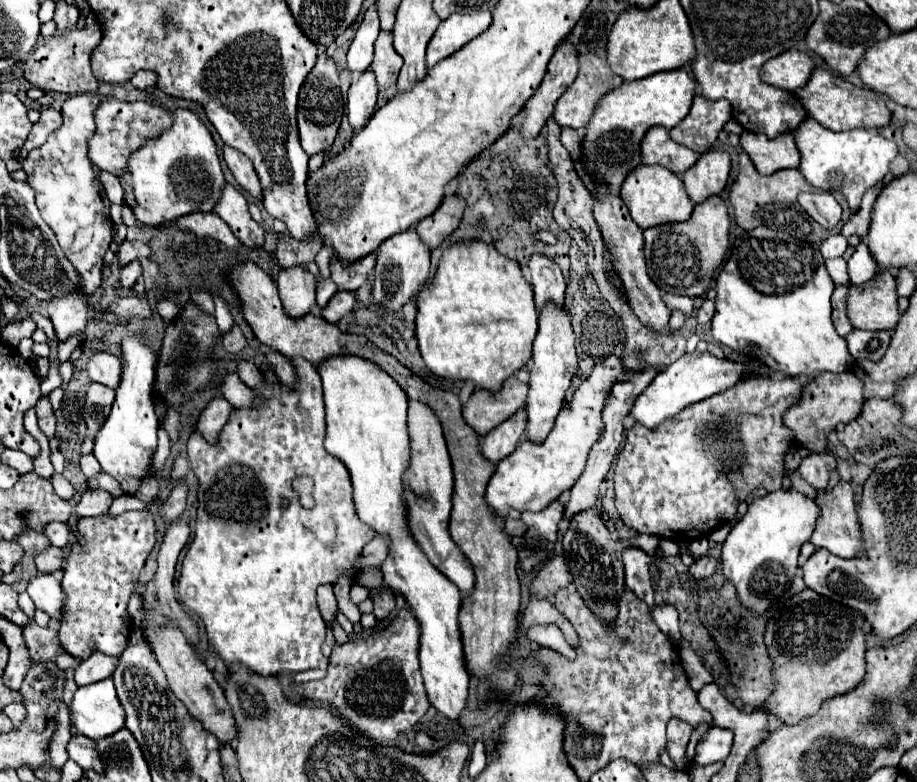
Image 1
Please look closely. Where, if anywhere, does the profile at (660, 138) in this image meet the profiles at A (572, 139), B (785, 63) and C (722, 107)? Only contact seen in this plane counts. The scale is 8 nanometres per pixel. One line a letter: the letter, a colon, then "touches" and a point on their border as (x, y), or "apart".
A: apart
B: apart
C: touches (681, 143)

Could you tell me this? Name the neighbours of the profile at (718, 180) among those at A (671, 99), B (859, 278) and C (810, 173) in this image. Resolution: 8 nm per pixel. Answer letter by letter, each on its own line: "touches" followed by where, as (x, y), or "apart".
A: apart
B: apart
C: apart

